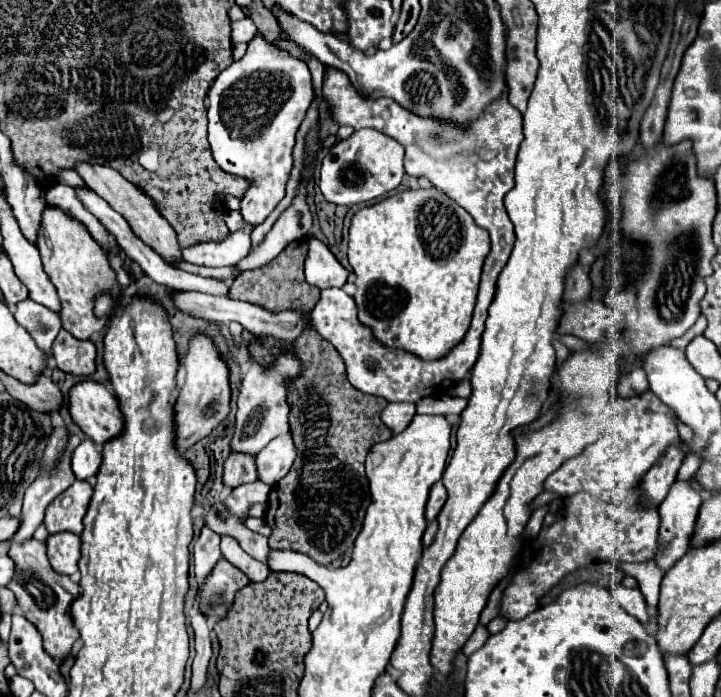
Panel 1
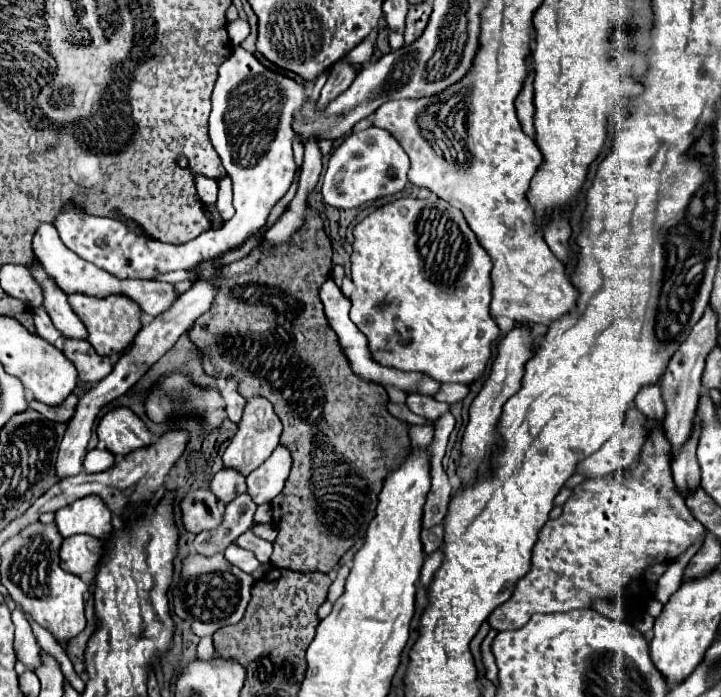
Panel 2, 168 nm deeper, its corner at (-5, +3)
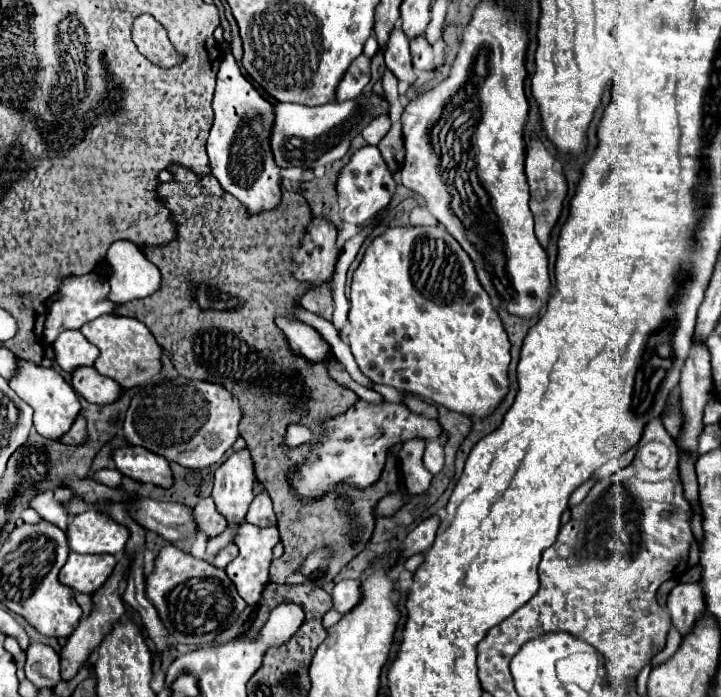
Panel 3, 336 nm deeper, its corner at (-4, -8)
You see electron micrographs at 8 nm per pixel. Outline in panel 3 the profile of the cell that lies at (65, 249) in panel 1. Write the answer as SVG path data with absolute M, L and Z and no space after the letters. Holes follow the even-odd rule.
M104 315L104 317L98 317L96 321L84 323L80 331L88 341L92 341L100 349L100 357L94 363L96 371L106 377L112 377L122 387L132 389L134 385L142 385L160 371L162 347L156 343L154 335L148 331L148 327L142 321L132 317Z

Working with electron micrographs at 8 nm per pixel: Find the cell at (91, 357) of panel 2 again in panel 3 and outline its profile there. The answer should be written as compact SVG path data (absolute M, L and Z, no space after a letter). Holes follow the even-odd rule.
M76 367L72 371L72 387L80 397L98 405L112 403L120 397L120 385L114 379L100 375L94 367Z

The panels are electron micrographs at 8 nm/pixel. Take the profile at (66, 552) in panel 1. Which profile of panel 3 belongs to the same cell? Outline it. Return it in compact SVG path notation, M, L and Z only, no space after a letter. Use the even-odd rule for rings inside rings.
M70 553L66 565L60 569L60 583L78 593L94 593L114 571L116 559L112 555L80 555Z

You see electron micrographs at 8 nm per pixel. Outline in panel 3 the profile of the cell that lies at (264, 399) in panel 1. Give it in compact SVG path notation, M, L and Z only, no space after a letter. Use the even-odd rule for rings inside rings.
M250 449L234 451L214 473L212 499L228 523L242 523L248 511L248 503L254 499L256 467L252 463Z

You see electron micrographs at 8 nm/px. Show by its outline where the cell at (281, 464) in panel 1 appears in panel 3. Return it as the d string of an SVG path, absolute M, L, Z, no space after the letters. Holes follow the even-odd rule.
M262 489L254 501L248 507L246 513L246 521L258 527L268 527L268 525L276 525L276 517L274 517L274 509L272 509L272 499L268 495L266 489Z

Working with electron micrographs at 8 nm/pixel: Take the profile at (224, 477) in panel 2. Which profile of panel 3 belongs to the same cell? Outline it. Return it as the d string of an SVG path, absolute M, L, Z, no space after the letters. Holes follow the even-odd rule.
M210 497L200 499L200 503L194 507L194 511L196 511L196 521L200 523L200 531L204 531L208 537L214 537L220 531L224 531L228 521L216 509L216 503Z

